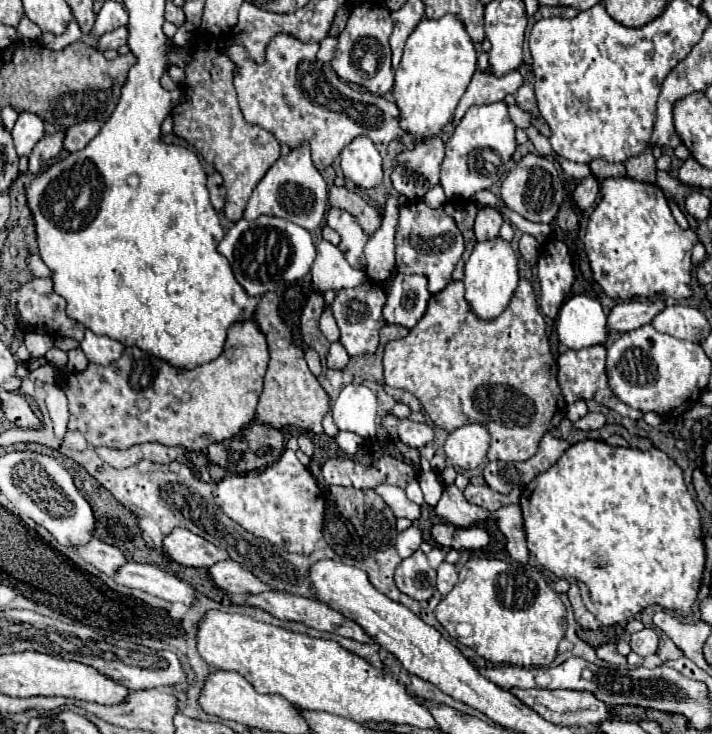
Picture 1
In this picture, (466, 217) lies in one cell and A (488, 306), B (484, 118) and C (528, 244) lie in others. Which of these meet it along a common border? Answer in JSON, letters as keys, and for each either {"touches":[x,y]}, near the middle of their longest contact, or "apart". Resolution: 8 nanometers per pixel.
{"A":{"touches":[467,260]},"B":{"touches":[458,200]},"C":"apart"}

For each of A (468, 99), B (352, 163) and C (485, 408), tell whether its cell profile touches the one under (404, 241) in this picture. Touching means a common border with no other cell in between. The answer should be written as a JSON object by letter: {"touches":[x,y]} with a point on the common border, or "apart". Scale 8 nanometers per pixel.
{"A":"apart","B":"apart","C":{"touches":[443,288]}}

